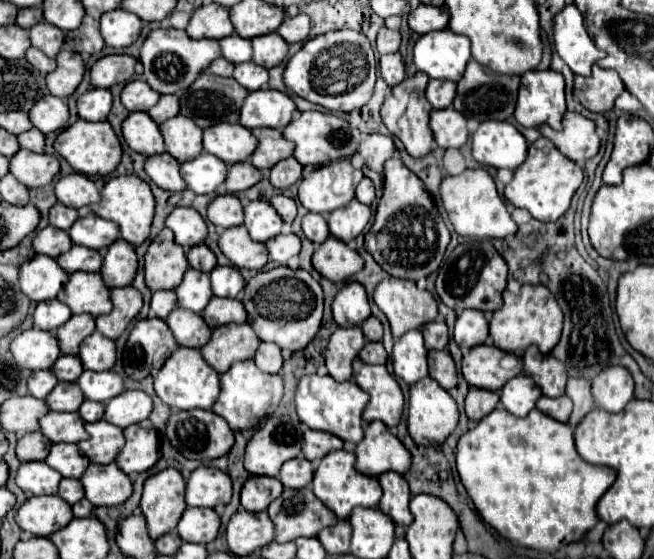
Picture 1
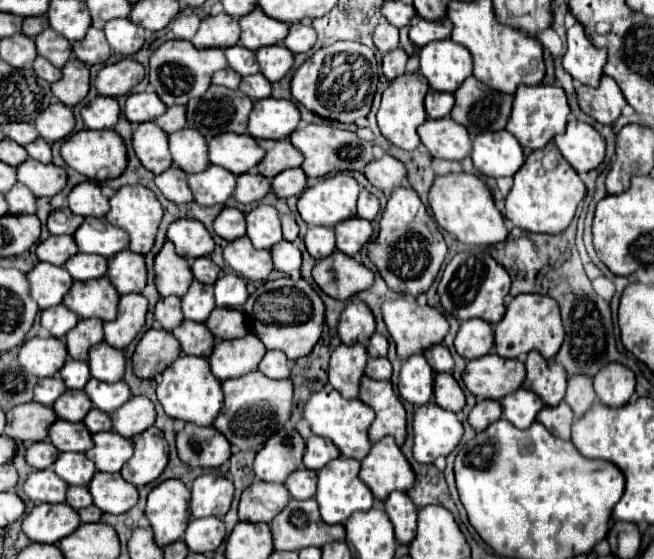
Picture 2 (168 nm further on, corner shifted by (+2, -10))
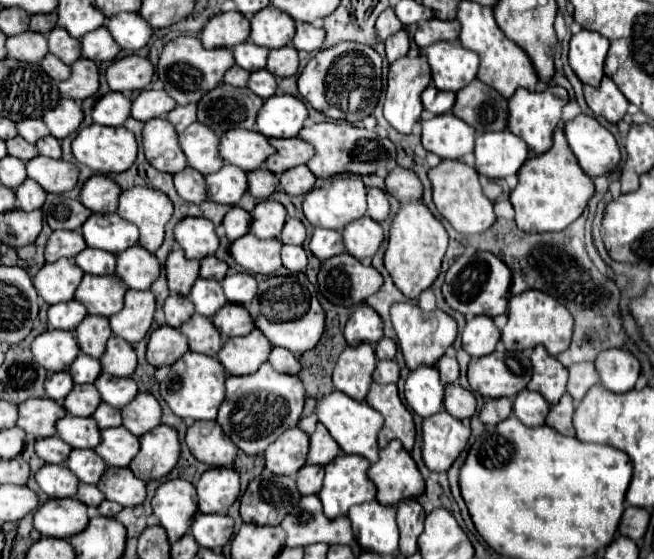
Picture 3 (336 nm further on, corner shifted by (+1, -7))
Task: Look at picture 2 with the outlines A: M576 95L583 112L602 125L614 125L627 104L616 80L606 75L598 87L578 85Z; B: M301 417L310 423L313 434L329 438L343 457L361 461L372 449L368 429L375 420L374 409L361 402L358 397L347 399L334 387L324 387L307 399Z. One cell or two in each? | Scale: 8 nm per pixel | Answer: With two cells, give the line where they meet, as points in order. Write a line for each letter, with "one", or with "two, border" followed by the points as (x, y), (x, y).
A: one
B: one

